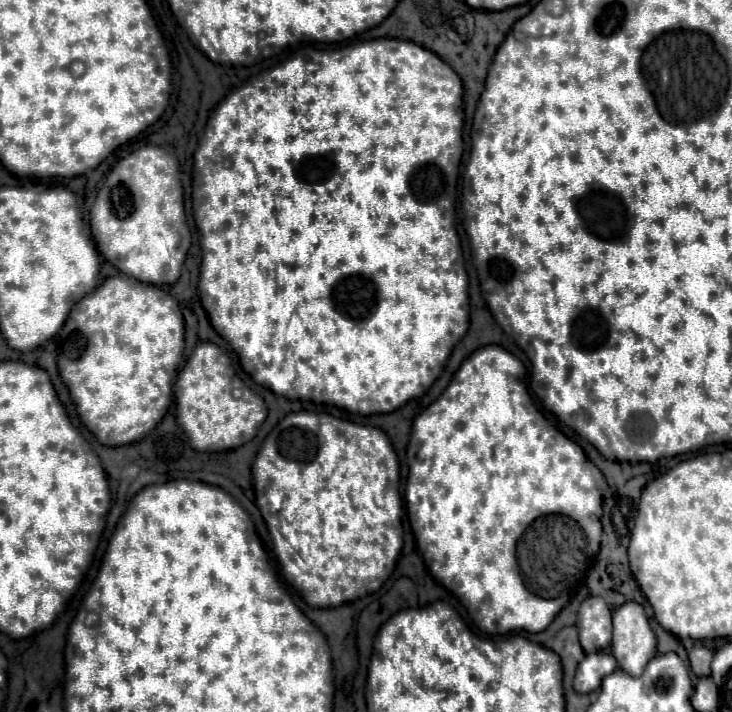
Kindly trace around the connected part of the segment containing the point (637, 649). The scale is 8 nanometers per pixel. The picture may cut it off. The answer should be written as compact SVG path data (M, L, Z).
M629 601L613 611L611 651L625 673L643 673L647 661L655 655L655 645L655 633L639 603Z

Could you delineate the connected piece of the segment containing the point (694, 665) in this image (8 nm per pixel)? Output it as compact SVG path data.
M695 645L691 651L689 651L689 663L691 663L691 671L697 675L697 677L707 677L711 675L711 659L713 659L713 651L703 647L703 645Z

